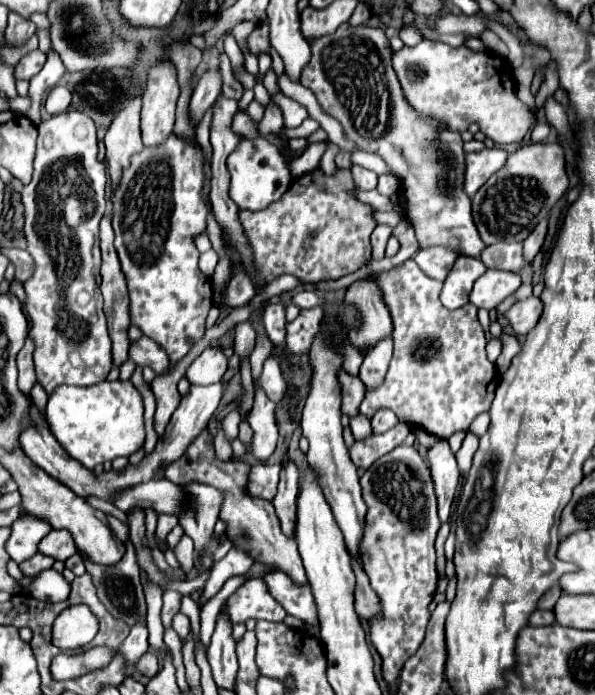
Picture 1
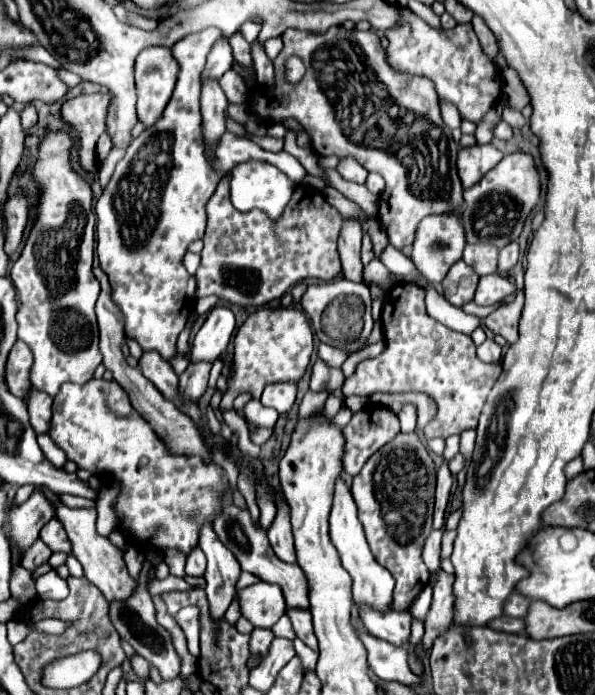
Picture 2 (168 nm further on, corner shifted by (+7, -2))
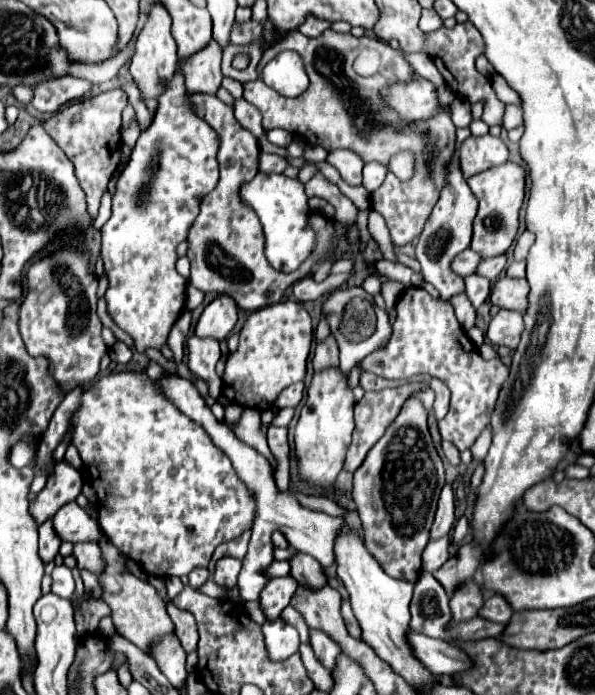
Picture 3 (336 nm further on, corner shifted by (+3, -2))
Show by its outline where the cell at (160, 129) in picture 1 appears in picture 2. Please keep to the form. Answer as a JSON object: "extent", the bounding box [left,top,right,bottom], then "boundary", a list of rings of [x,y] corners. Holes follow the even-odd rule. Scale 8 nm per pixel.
{"extent":[135,46,179,126],"boundary":[[[149,46],[135,62],[135,86],[137,86],[137,116],[145,126],[153,126],[177,82],[179,64],[171,54],[171,48]]]}

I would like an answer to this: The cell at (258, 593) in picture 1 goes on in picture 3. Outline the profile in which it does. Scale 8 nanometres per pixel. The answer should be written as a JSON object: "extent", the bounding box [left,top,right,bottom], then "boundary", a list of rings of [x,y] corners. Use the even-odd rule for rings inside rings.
{"extent":[259,576,297,622],"boundary":[[[291,576],[271,578],[265,584],[265,588],[261,590],[261,596],[259,596],[259,606],[269,622],[277,620],[279,614],[283,612],[283,608],[289,606],[289,600],[295,594],[295,590],[297,590],[297,580],[293,580]]]}

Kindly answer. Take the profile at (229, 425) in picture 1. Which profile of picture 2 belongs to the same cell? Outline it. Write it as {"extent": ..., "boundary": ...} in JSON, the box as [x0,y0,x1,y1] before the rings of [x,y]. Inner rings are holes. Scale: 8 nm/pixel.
{"extent":[221,306,313,410],"boundary":[[[297,306],[289,308],[261,308],[251,314],[235,334],[235,358],[233,370],[227,378],[227,392],[223,394],[221,408],[227,410],[233,406],[233,400],[249,392],[259,396],[271,382],[299,382],[307,370],[311,352],[313,352],[313,330],[305,312]]]}

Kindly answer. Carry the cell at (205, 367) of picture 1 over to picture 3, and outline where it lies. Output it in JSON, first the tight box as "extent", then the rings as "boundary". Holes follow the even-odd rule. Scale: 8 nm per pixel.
{"extent":[195,296,237,342],"boundary":[[[217,296],[201,314],[195,336],[213,338],[217,342],[225,340],[237,322],[237,304],[231,296]]]}

